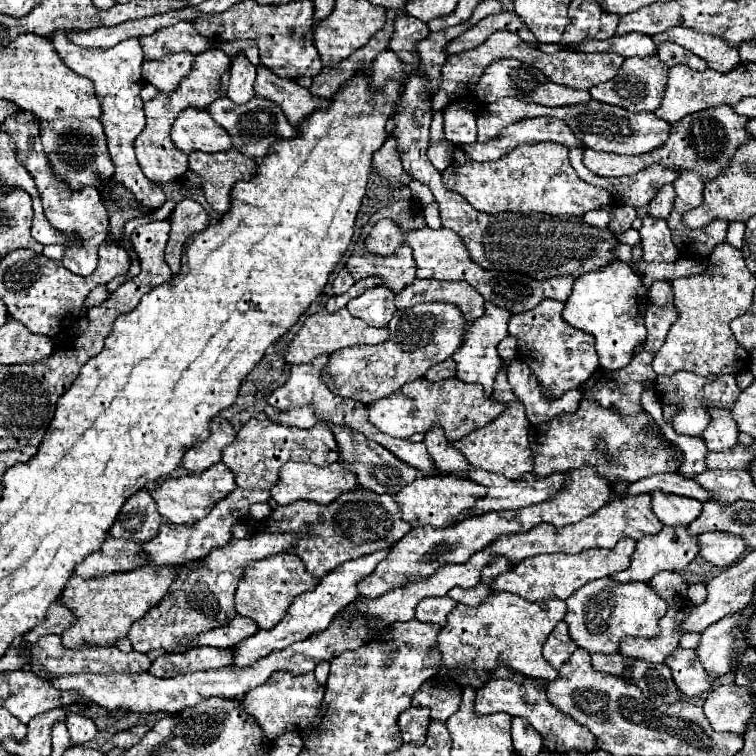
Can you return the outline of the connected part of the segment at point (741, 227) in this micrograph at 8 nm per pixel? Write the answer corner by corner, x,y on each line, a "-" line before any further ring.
729,223
729,229
727,229
727,243
741,249
743,245
743,233
745,233
745,223

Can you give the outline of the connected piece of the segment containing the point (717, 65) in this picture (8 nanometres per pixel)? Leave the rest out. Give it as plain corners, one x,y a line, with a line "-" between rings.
673,27
669,31
663,31
661,35
653,35
653,41
657,45
665,43
665,41
677,43
677,45
689,49
691,53
695,53
697,57
705,59
707,67
713,71
729,73
731,69
735,69
739,65
739,53
735,51
735,47
729,47
719,37
703,35
703,33
697,33
687,27

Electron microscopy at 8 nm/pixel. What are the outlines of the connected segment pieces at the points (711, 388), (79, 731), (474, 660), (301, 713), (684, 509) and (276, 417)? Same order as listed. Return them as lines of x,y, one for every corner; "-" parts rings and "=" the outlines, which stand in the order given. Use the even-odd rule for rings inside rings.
679,371
673,377
657,377
655,379
655,393
661,403
675,403
681,407
681,411
673,417
673,429
677,433
685,435
701,435
705,427
709,425
709,415
705,407
721,407
721,409
731,409
733,403
737,401
741,389
735,383
733,375
709,375
709,377
699,377
695,373
685,373
=
69,713
67,719
65,719
65,725
67,725
67,729
69,729
71,739
73,739
75,745
89,743
97,735
95,723
89,717
83,717
83,715
77,715
77,713
=
513,593
489,595
479,607
467,607
459,603
447,615
447,623
437,635
441,665
449,673
457,673
459,669
463,669
465,673
457,675
455,679
461,687
471,689
483,687
489,681
491,673
499,667
507,667
509,671
527,677
541,677
553,681
557,679
559,671
545,663
541,647
565,613
567,605
561,599
527,601
=
275,671
267,683
249,691
241,699
241,705
249,715
257,719
265,737
275,739
287,731
303,731
307,725
311,725
311,721
319,713
323,693
325,693
325,687
315,679
313,673
291,675
289,671
=
651,491
651,509
665,525
689,525
699,513
701,503
689,497
665,493
665,491
=
265,405
265,413
271,421
285,423
285,425
295,425
299,428
311,428
323,421
317,418
313,407
291,407
289,411
277,411
271,405

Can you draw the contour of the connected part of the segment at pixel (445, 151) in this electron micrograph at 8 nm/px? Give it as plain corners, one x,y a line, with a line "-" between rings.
443,111
433,113
433,123
430,125
430,142
427,149
429,161
435,165
435,169
445,171
445,167
453,163
455,147
443,139

